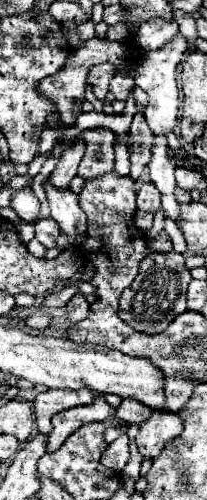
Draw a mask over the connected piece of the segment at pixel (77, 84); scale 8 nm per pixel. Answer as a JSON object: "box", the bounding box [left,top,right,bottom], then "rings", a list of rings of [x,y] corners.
{"box":[40,39,126,125],"rings":[[[88,39],[82,47],[72,49],[68,55],[68,61],[64,65],[62,71],[58,71],[56,75],[50,75],[46,79],[42,79],[42,87],[40,91],[52,99],[58,105],[58,111],[62,115],[62,121],[66,125],[74,125],[76,119],[72,117],[72,107],[76,99],[84,99],[84,87],[86,87],[86,75],[90,71],[90,67],[98,65],[98,63],[114,63],[114,65],[122,65],[126,61],[126,43],[124,41],[108,41],[108,39]]]}

